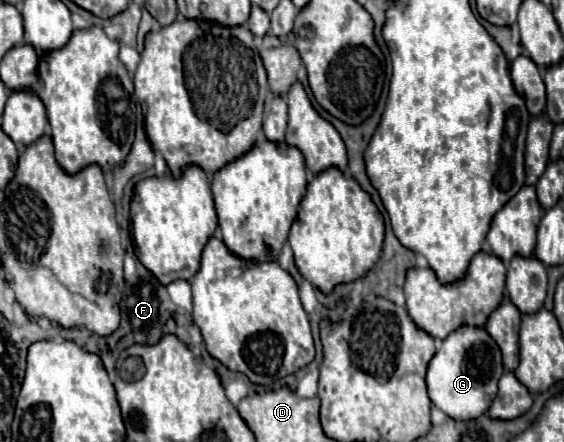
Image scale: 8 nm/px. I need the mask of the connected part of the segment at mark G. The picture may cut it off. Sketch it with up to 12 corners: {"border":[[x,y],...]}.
{"border":[[481,327],[441,341],[433,405],[455,421],[491,407],[501,351]]}

